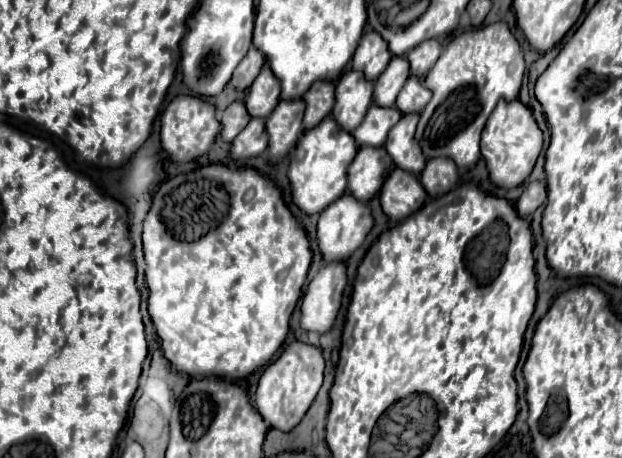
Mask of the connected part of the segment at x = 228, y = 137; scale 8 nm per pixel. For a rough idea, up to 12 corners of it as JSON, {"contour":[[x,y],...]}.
{"contour":[[241,101],[231,103],[221,117],[221,137],[231,143],[251,121]]}

